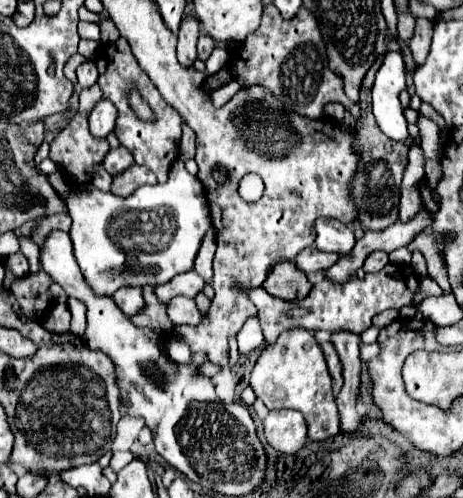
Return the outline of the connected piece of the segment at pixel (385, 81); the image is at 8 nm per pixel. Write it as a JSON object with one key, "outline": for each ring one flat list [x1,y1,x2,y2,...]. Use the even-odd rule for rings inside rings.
{"outline":[[388,51,372,87,372,113,380,131,396,141,408,137,408,121,398,101,402,89,406,89,406,69,398,65,398,53]]}

